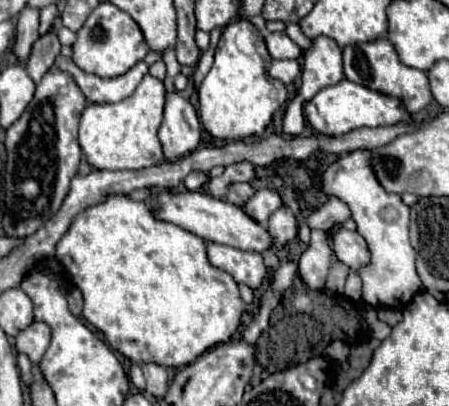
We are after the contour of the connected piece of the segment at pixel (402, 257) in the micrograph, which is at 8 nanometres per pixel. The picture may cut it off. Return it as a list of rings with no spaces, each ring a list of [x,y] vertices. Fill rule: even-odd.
[[[356,150],[338,162],[330,164],[322,176],[322,192],[332,194],[350,206],[352,218],[358,224],[358,234],[366,240],[370,250],[370,262],[366,272],[358,272],[362,280],[362,300],[374,308],[404,310],[412,296],[422,288],[422,282],[414,268],[414,248],[408,238],[410,208],[398,194],[388,194],[376,180],[370,168],[370,152]]]

